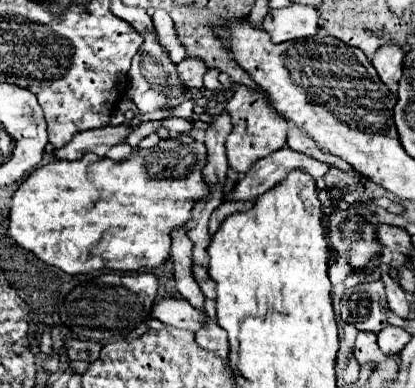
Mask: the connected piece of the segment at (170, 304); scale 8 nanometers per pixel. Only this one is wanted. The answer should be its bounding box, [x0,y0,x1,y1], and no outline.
[150,299,204,331]

